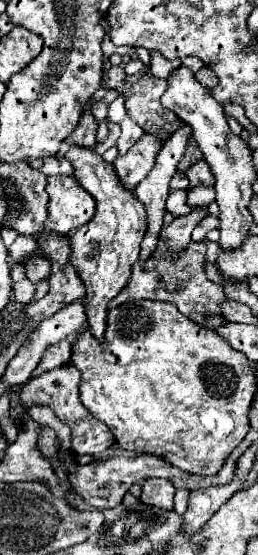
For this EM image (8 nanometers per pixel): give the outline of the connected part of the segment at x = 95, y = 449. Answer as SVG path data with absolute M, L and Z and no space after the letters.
M63 365L63 367L57 367L57 369L51 369L51 371L45 371L41 373L39 377L31 379L29 383L25 383L21 387L21 393L19 393L19 399L21 399L21 407L27 411L31 409L33 405L45 405L49 409L55 411L55 415L69 425L71 429L71 441L73 441L73 451L77 455L97 455L97 453L103 453L105 449L109 449L113 443L115 443L115 437L111 435L111 431L101 423L97 421L85 407L83 403L79 401L79 381L81 381L81 373L79 369L75 369L73 365Z

